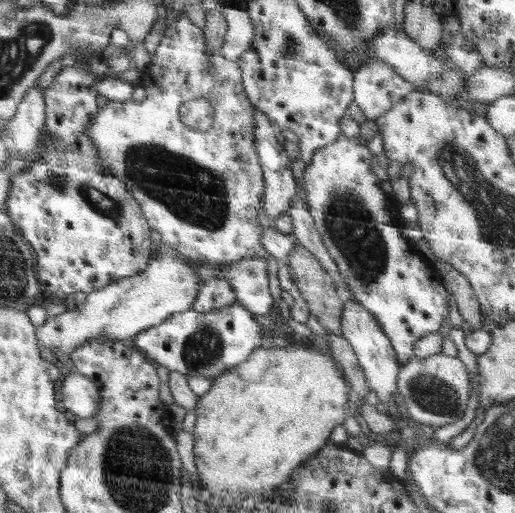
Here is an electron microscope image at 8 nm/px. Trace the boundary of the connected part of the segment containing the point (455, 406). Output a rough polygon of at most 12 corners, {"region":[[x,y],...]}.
{"region":[[442,353],[402,364],[407,415],[434,428],[462,419],[468,375]]}

